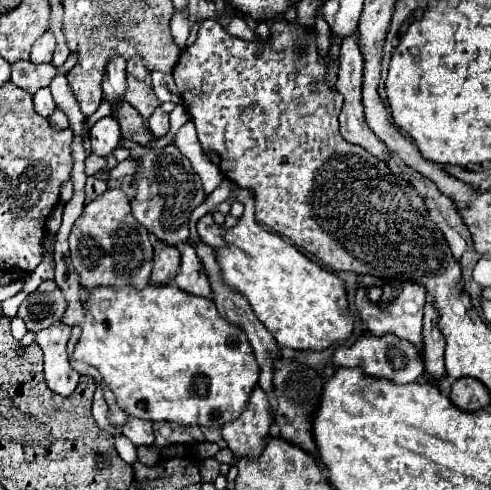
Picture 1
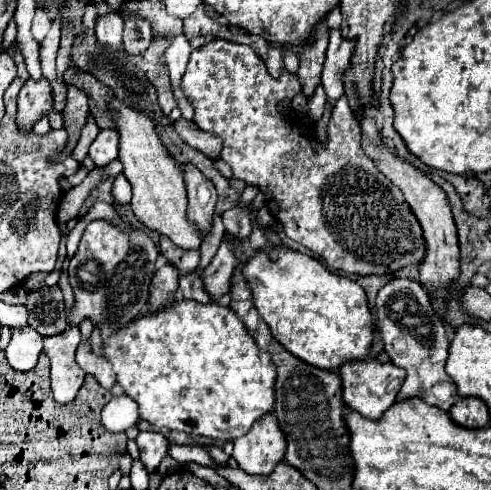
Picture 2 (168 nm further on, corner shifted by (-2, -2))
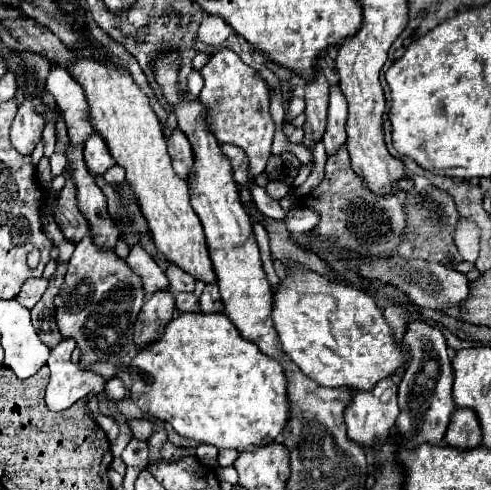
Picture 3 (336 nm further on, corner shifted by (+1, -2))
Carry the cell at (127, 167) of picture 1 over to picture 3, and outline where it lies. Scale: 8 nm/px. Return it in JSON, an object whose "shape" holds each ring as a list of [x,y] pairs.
{"shape":[[[193,69],[187,77],[187,95],[189,95],[189,99],[197,99],[201,87],[203,87],[203,77],[197,69]]]}

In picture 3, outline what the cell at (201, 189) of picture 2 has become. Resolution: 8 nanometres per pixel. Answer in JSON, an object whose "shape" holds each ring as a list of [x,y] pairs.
{"shape":[[[175,129],[169,135],[167,143],[169,143],[169,155],[171,155],[171,161],[173,161],[175,173],[181,175],[185,181],[189,181],[191,167],[193,167],[193,151],[191,151],[187,137],[179,129]]]}

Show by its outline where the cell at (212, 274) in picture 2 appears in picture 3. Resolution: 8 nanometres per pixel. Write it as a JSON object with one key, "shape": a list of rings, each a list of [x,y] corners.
{"shape":[[[215,283],[205,285],[199,303],[201,303],[201,311],[203,313],[217,313],[217,311],[221,311],[223,305],[221,305],[221,297],[219,297],[219,291],[217,291]]]}

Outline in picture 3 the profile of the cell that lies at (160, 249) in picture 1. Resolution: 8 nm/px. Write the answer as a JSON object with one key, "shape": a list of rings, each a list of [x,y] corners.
{"shape":[[[169,289],[155,291],[145,303],[143,309],[135,321],[135,345],[145,347],[153,341],[157,341],[163,335],[165,325],[171,321],[175,313],[175,297]]]}

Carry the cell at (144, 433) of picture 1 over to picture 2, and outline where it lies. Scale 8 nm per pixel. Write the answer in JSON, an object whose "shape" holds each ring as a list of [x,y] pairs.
{"shape":[[[140,433],[138,439],[138,449],[140,449],[140,461],[148,473],[154,473],[160,461],[168,455],[168,441],[160,433]]]}

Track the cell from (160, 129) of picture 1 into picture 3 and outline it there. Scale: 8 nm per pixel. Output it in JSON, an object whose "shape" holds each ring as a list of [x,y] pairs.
{"shape":[[[221,143],[221,153],[229,159],[229,163],[233,167],[235,183],[239,187],[247,187],[247,183],[251,183],[251,179],[247,175],[247,157],[245,157],[245,153],[235,145],[223,145],[223,143]]]}

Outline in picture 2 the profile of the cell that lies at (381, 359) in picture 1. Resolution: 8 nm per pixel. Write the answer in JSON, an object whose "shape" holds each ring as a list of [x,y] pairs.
{"shape":[[[366,359],[366,361],[358,361],[358,363],[348,363],[346,367],[342,367],[340,377],[344,381],[342,397],[344,397],[346,407],[350,407],[352,411],[358,411],[366,419],[378,421],[388,411],[388,407],[394,405],[406,373],[400,367],[396,367],[394,363],[380,363],[376,359]]]}

